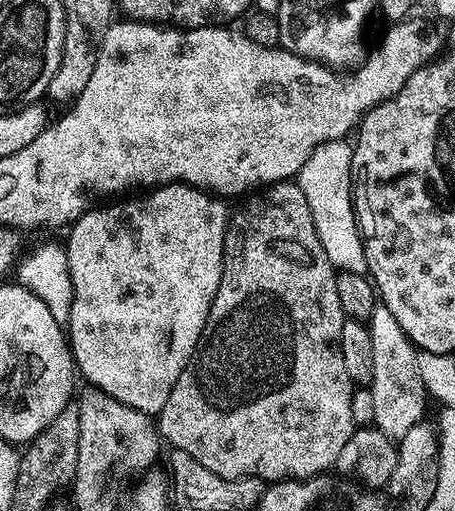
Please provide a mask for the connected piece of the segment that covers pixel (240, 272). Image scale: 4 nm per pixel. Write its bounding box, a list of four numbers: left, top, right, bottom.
[155,182,355,482]

